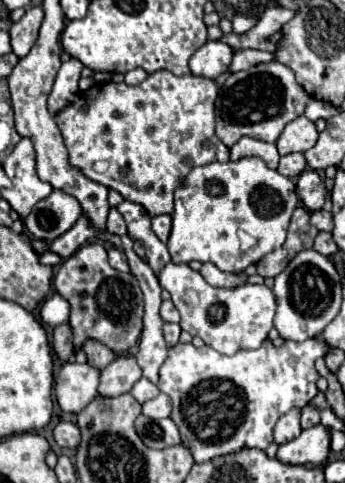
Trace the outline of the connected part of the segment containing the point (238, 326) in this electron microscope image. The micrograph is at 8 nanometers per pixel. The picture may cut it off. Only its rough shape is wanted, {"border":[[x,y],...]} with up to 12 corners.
{"border":[[188,264],[156,274],[180,328],[232,356],[260,348],[276,300],[264,284],[214,288]]}

